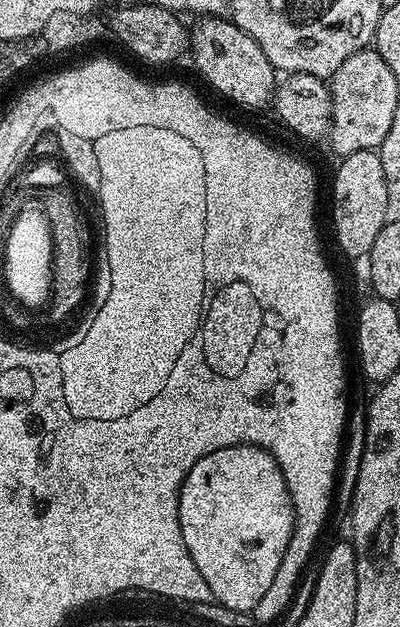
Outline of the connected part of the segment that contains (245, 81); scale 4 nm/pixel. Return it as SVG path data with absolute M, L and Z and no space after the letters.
M200 17L190 31L190 56L200 75L220 95L244 107L264 107L273 102L278 72L270 65L254 37L224 17Z

